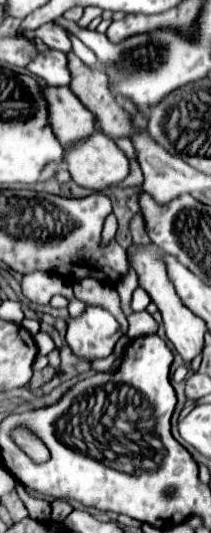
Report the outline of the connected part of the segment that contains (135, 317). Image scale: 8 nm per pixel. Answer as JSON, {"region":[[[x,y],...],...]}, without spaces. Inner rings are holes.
{"region":[[[137,312],[137,314],[131,314],[129,318],[129,330],[127,330],[127,336],[133,338],[133,336],[147,336],[149,332],[157,332],[157,322],[153,320],[153,316],[149,312]]]}

